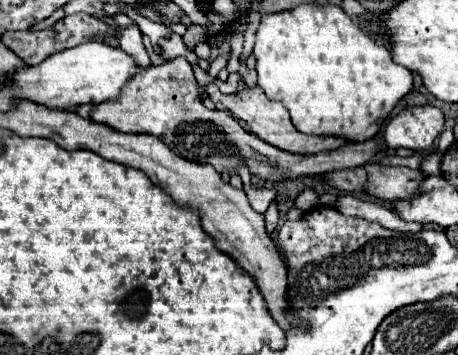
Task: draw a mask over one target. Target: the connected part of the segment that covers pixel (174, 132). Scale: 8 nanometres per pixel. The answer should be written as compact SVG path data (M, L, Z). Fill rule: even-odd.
M180 56L174 58L162 66L144 68L128 88L116 98L98 104L92 110L90 116L94 122L106 124L110 128L116 128L120 132L136 132L136 134L150 134L160 138L166 146L170 146L172 152L176 152L180 158L198 162L198 164L210 164L218 174L228 172L238 174L242 166L250 170L252 176L258 176L262 180L270 182L282 182L298 176L314 176L314 174L326 174L332 170L344 170L344 168L356 168L366 162L370 162L378 146L374 140L368 142L348 142L336 150L330 152L318 152L318 154L292 154L284 152L280 148L274 148L272 144L260 140L252 132L246 132L236 118L232 118L224 110L208 110L200 96L200 86L194 80L190 62Z

